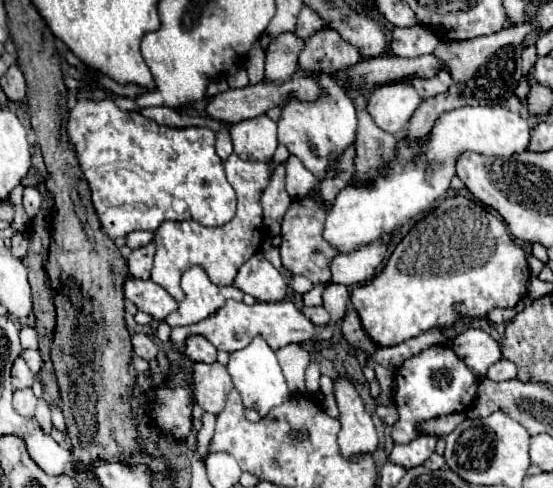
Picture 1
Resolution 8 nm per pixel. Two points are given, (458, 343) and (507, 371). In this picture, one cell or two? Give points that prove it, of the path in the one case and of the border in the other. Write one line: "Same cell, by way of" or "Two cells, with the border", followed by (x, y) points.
Two cells, with the border (487, 377), (487, 373), (490, 369), (490, 366), (492, 366), (492, 364), (495, 364), (496, 362), (499, 362), (503, 357)

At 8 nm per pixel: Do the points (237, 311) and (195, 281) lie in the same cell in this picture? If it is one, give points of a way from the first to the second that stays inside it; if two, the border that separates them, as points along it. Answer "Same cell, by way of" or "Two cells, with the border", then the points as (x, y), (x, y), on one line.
Two cells, with the border (172, 327), (192, 325), (208, 319), (210, 316), (216, 315), (216, 312), (219, 312), (220, 308), (223, 308), (228, 300), (242, 301)

